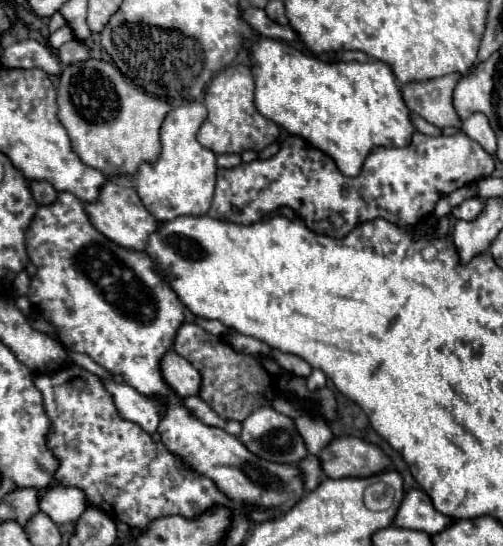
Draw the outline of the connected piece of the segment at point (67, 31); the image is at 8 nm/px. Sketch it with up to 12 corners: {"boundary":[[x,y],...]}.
{"boundary":[[63,25],[49,37],[49,45],[59,49],[75,35],[69,25]]}

